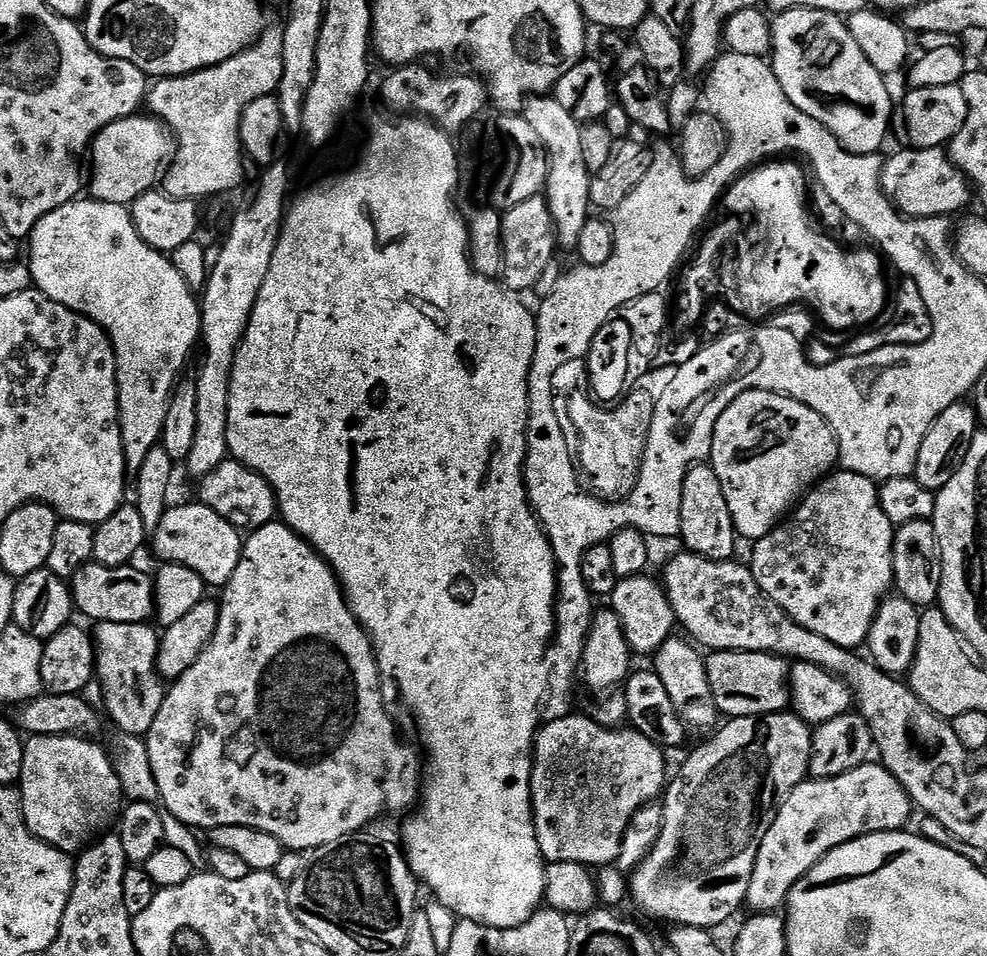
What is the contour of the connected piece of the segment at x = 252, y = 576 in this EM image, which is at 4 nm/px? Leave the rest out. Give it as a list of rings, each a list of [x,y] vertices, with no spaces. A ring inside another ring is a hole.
[[[273,522],[247,533],[238,570],[222,595],[224,600],[219,601],[220,617],[212,641],[202,650],[197,661],[165,691],[162,710],[158,710],[158,718],[154,718],[154,726],[150,726],[146,737],[150,766],[158,781],[163,811],[192,828],[211,830],[218,826],[250,826],[274,834],[285,850],[292,851],[293,848],[296,852],[308,852],[311,848],[323,850],[329,844],[363,833],[367,829],[364,827],[374,823],[383,812],[415,809],[422,796],[421,753],[403,744],[396,733],[396,724],[384,705],[384,692],[380,689],[382,677],[376,650],[368,633],[348,607],[344,590],[327,560],[323,560],[287,524]]]

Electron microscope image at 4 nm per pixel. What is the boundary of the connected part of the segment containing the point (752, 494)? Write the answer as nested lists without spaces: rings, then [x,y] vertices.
[[[754,391],[744,392],[738,398],[734,398],[734,402],[730,402],[730,406],[726,406],[722,418],[718,418],[718,426],[714,426],[710,466],[714,470],[714,474],[718,474],[718,482],[722,482],[722,494],[726,498],[726,506],[730,506],[730,514],[736,527],[737,537],[744,539],[745,536],[748,542],[755,542],[766,534],[770,534],[772,529],[795,509],[801,497],[813,486],[819,484],[821,480],[825,479],[837,467],[839,458],[840,451],[838,450],[836,435],[834,434],[834,430],[830,430],[830,426],[822,418],[822,414],[810,410],[810,406],[806,406],[789,396],[783,396],[777,392]]]

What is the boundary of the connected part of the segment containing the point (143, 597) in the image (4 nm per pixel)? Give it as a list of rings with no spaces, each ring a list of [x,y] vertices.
[[[95,562],[83,564],[70,581],[75,611],[96,624],[122,622],[146,624],[156,611],[156,581],[137,566],[102,566]]]

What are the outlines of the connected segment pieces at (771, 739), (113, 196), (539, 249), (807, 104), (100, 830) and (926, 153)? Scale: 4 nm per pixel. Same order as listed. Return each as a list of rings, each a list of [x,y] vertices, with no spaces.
[[[791,710],[775,712],[769,716],[733,716],[727,722],[721,723],[715,729],[712,741],[708,748],[701,752],[696,752],[680,769],[675,769],[670,783],[662,797],[663,820],[661,822],[661,833],[653,848],[645,857],[643,863],[637,865],[630,876],[630,900],[636,903],[636,908],[644,916],[649,916],[652,920],[661,920],[667,926],[679,926],[686,928],[694,926],[695,928],[706,928],[716,930],[719,924],[724,924],[736,911],[745,907],[748,898],[748,887],[750,878],[754,874],[754,862],[758,858],[758,850],[762,846],[762,838],[766,838],[766,830],[774,826],[774,818],[778,818],[778,810],[786,798],[800,783],[808,776],[808,763],[812,753],[813,729],[800,716]]]
[[[133,114],[107,124],[92,141],[91,199],[111,204],[135,205],[142,194],[163,181],[176,157],[178,141],[167,124],[151,114]]]
[[[543,195],[526,198],[501,215],[502,246],[504,247],[504,271],[502,283],[511,292],[524,294],[548,272],[552,259],[558,253],[555,224],[551,220],[550,210]]]
[[[795,8],[789,12],[781,12],[772,20],[772,51],[770,63],[778,82],[782,82],[782,90],[786,90],[786,98],[802,110],[802,114],[810,114],[850,154],[855,156],[874,156],[881,150],[884,139],[888,136],[888,127],[892,124],[892,96],[888,93],[885,73],[874,70],[862,54],[858,42],[854,42],[854,34],[850,34],[847,23],[833,12],[814,10],[813,8]]]
[[[34,736],[24,745],[24,762],[18,783],[24,812],[24,824],[39,840],[54,846],[59,852],[79,854],[97,838],[105,835],[108,828],[117,823],[125,803],[120,791],[120,779],[116,764],[91,739],[82,736]]]
[[[905,147],[905,152],[896,152],[889,160],[883,161],[880,169],[880,189],[886,194],[897,212],[905,218],[921,220],[922,218],[934,218],[935,216],[955,217],[955,212],[960,212],[968,204],[968,192],[970,196],[970,181],[954,162],[938,148],[914,148]]]

